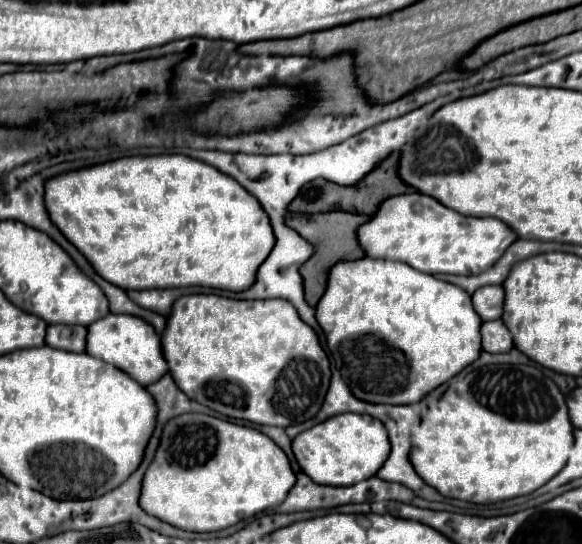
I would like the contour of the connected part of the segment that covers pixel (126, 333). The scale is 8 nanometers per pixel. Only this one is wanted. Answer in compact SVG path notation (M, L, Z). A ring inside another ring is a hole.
M107 314L99 322L93 322L87 328L85 354L91 354L93 358L99 358L105 364L123 370L141 386L149 386L167 374L165 358L161 356L159 334L155 334L153 326L149 326L145 320L129 314Z

